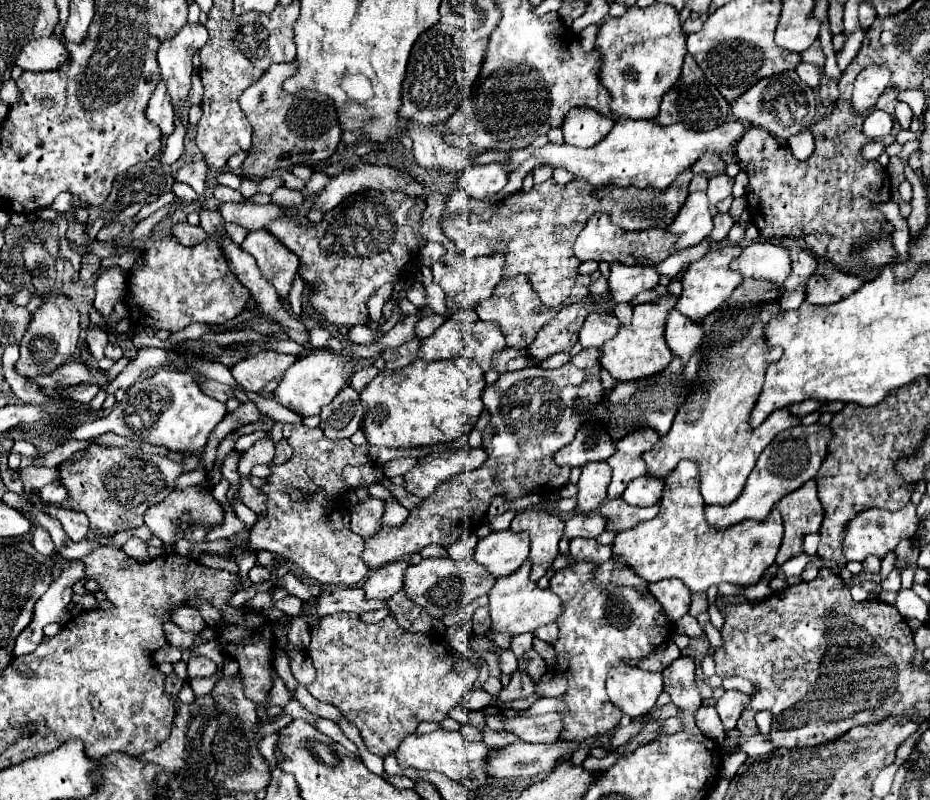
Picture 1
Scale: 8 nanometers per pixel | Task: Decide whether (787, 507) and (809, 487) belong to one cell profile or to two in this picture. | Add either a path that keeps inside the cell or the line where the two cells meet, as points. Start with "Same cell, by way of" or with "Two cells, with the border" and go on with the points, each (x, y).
Same cell, by way of (796, 496)

